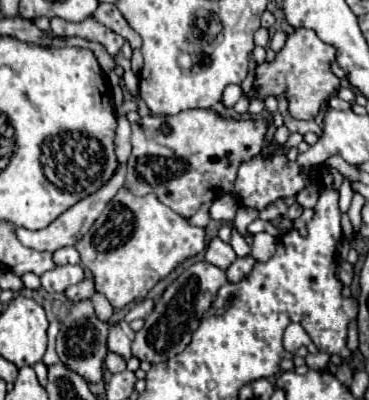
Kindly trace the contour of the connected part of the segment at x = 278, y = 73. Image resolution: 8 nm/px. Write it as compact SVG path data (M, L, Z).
M295 28L293 34L287 36L285 46L277 52L273 62L263 62L255 68L255 80L253 88L245 92L249 100L253 98L279 98L281 94L287 96L289 102L289 114L295 120L313 120L321 106L327 104L329 96L333 96L341 88L341 80L331 72L331 64L337 60L335 48L321 42L319 36L309 28Z

